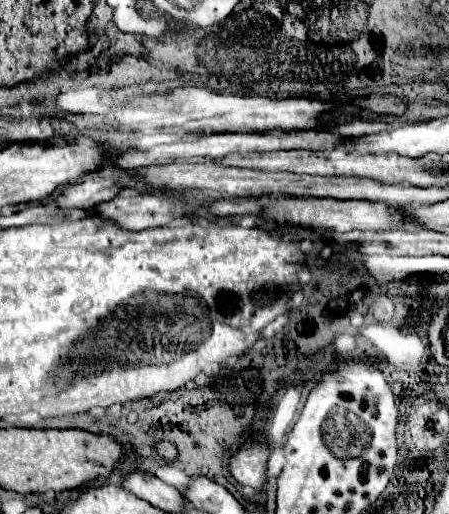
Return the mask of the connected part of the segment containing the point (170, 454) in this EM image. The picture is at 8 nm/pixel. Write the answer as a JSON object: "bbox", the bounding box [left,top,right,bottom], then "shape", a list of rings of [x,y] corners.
{"bbox":[155,439,179,461],"shape":[[[159,439],[159,441],[155,443],[155,449],[157,449],[157,455],[159,455],[161,459],[165,459],[165,461],[175,461],[175,459],[179,457],[179,451],[177,451],[175,443],[171,443],[171,441]]]}

